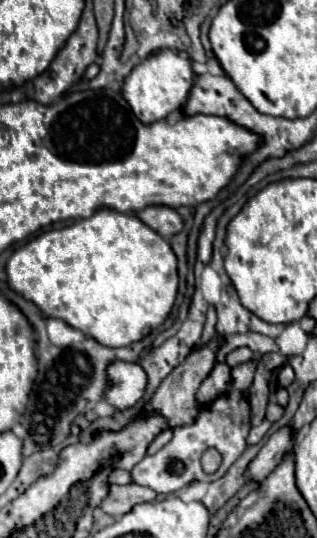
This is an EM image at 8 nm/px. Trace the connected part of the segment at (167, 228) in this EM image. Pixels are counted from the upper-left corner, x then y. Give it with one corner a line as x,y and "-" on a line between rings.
149,206
141,212
137,212
137,216
155,232
159,232
163,238
171,238
175,234
179,234
183,230
183,220
177,214
177,210
169,208
169,206

